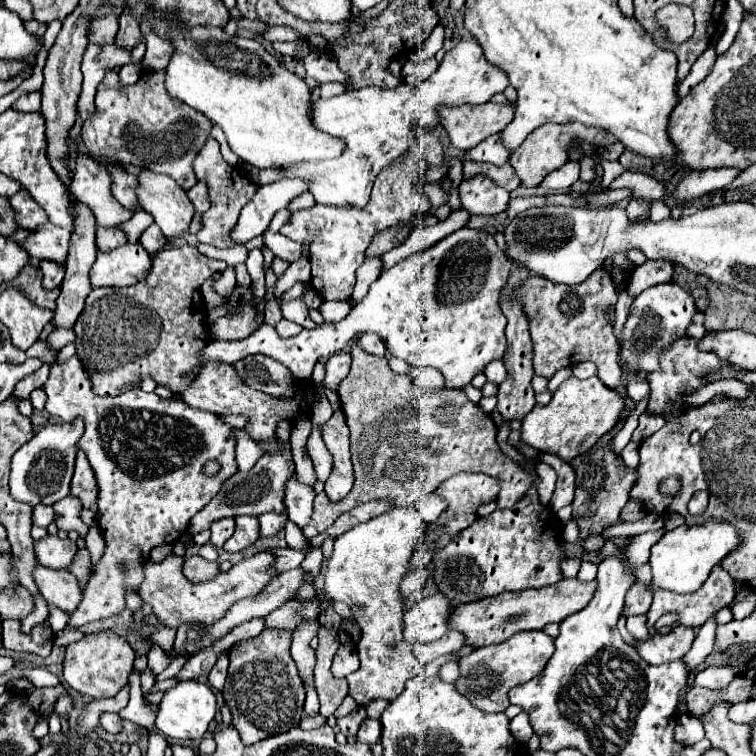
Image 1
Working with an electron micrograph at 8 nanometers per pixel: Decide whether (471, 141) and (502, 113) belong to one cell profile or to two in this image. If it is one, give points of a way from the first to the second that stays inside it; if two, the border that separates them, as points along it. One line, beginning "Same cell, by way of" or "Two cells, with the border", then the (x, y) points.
Same cell, by way of (497, 118)

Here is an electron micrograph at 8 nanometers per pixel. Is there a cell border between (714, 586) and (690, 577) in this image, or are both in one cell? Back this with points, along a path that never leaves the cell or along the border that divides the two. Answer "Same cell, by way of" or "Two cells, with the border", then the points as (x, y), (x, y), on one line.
Two cells, with the border (653, 589), (671, 590), (680, 594), (695, 592), (708, 579), (714, 566), (720, 565)

